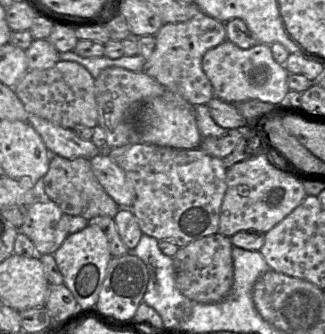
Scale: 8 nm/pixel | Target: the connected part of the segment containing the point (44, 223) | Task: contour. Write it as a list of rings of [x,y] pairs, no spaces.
[[[36,200],[28,206],[24,223],[18,231],[32,241],[38,256],[53,255],[68,237],[65,229],[65,214],[50,200]]]

